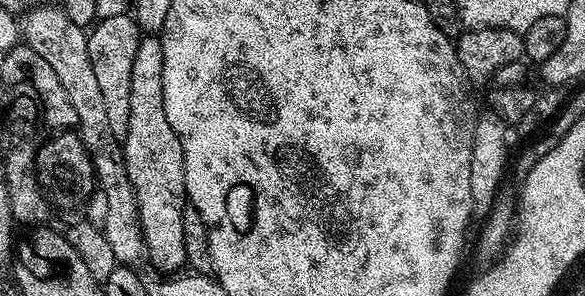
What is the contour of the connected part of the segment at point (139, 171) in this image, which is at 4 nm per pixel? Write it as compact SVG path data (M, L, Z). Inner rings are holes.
M142 37L139 49L135 52L135 61L131 68L131 118L127 120L127 136L123 140L123 153L127 176L137 201L137 218L141 221L141 235L145 241L148 261L153 261L157 270L177 272L185 266L183 248L183 212L187 205L185 196L185 165L183 148L179 136L171 132L167 124L167 112L163 112L163 44L160 37Z

